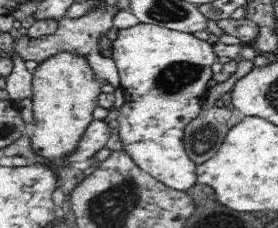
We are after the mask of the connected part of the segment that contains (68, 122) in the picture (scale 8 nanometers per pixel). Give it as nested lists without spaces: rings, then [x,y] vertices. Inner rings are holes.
[[[56,53],[34,69],[31,98],[36,127],[30,138],[36,155],[60,164],[60,159],[76,151],[80,137],[94,121],[94,108],[102,86],[96,78],[87,58],[75,53]]]

